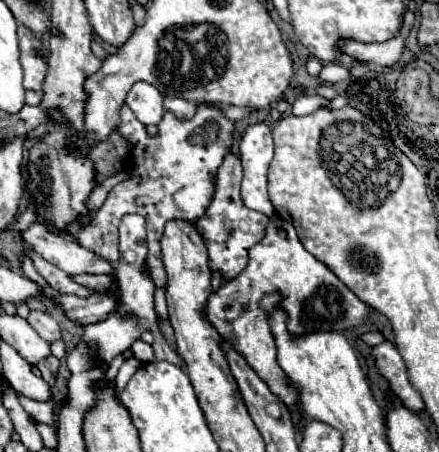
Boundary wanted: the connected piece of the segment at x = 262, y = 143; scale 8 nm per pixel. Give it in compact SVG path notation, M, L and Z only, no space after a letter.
M261 121L245 129L239 155L245 171L241 183L243 203L269 219L275 219L277 213L267 195L267 167L273 159L273 137L267 123Z

